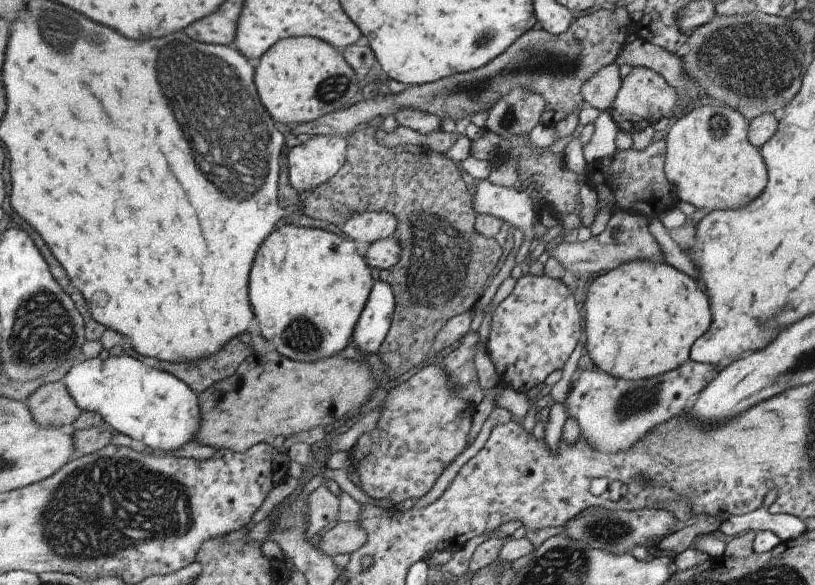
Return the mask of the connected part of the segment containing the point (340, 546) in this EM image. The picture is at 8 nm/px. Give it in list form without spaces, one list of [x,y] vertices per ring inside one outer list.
[[[338,521],[319,540],[317,545],[324,553],[352,554],[368,541],[368,532],[359,521]]]

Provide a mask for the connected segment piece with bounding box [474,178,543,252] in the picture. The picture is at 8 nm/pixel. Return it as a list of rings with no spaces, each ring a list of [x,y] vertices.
[[[487,179],[475,182],[474,210],[477,214],[493,215],[508,222],[523,233],[523,248],[527,252],[540,238],[538,210],[532,190],[520,192],[517,187],[502,187]]]

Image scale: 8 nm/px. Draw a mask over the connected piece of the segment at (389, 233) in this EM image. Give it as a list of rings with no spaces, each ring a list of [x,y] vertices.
[[[365,211],[349,218],[340,228],[356,243],[372,245],[381,239],[393,237],[399,229],[400,220],[385,211]]]

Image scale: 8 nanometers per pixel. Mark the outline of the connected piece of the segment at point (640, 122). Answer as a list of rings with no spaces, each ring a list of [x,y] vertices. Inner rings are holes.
[[[631,67],[630,72],[620,80],[612,103],[607,108],[618,130],[634,133],[651,127],[659,118],[666,117],[675,108],[677,97],[660,74],[647,67]]]

